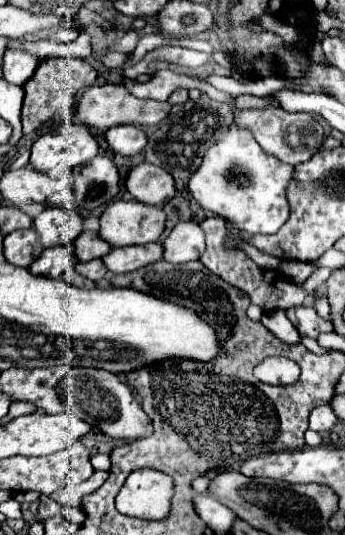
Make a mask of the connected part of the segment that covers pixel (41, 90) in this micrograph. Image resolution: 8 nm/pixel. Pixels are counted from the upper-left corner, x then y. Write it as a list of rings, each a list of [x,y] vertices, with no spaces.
[[[63,56],[63,58],[41,60],[33,78],[23,84],[23,90],[25,90],[25,102],[23,102],[23,114],[21,114],[23,134],[29,134],[29,132],[37,130],[39,126],[43,126],[49,118],[53,118],[53,114],[57,110],[61,110],[65,106],[65,102],[69,100],[67,94],[75,92],[75,96],[77,96],[79,90],[89,88],[95,80],[97,80],[97,70],[83,58]]]

